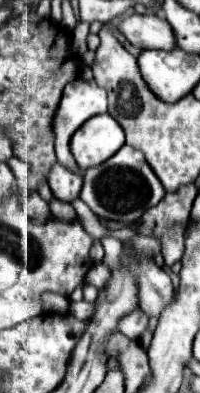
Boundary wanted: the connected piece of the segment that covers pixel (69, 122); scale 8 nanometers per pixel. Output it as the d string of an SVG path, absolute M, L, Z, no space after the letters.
M74 79L64 87L60 107L54 117L54 133L56 133L56 157L66 167L78 175L84 175L70 153L70 139L74 131L94 115L104 113L108 107L108 95L104 87L98 87L94 81Z

